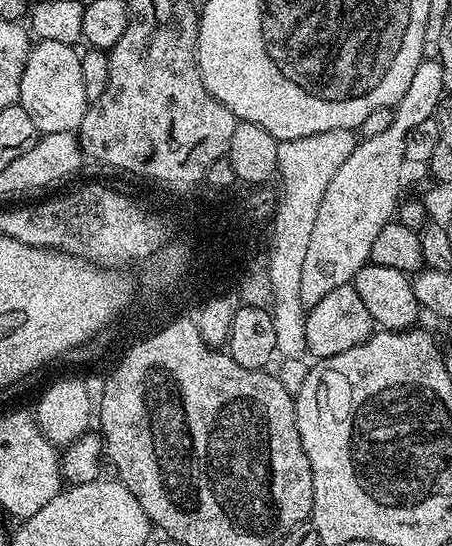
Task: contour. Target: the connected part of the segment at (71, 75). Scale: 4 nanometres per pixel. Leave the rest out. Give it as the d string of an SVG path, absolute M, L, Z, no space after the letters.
M38 41L30 50L20 79L18 99L24 111L32 115L32 123L39 134L74 133L81 126L88 108L88 82L82 78L82 61L78 58L78 51L73 45L47 41Z

